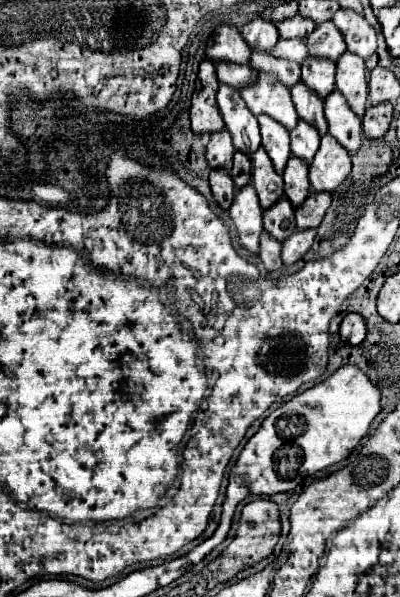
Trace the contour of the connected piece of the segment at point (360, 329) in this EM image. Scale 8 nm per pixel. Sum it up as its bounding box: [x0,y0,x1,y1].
[340,314,366,346]

